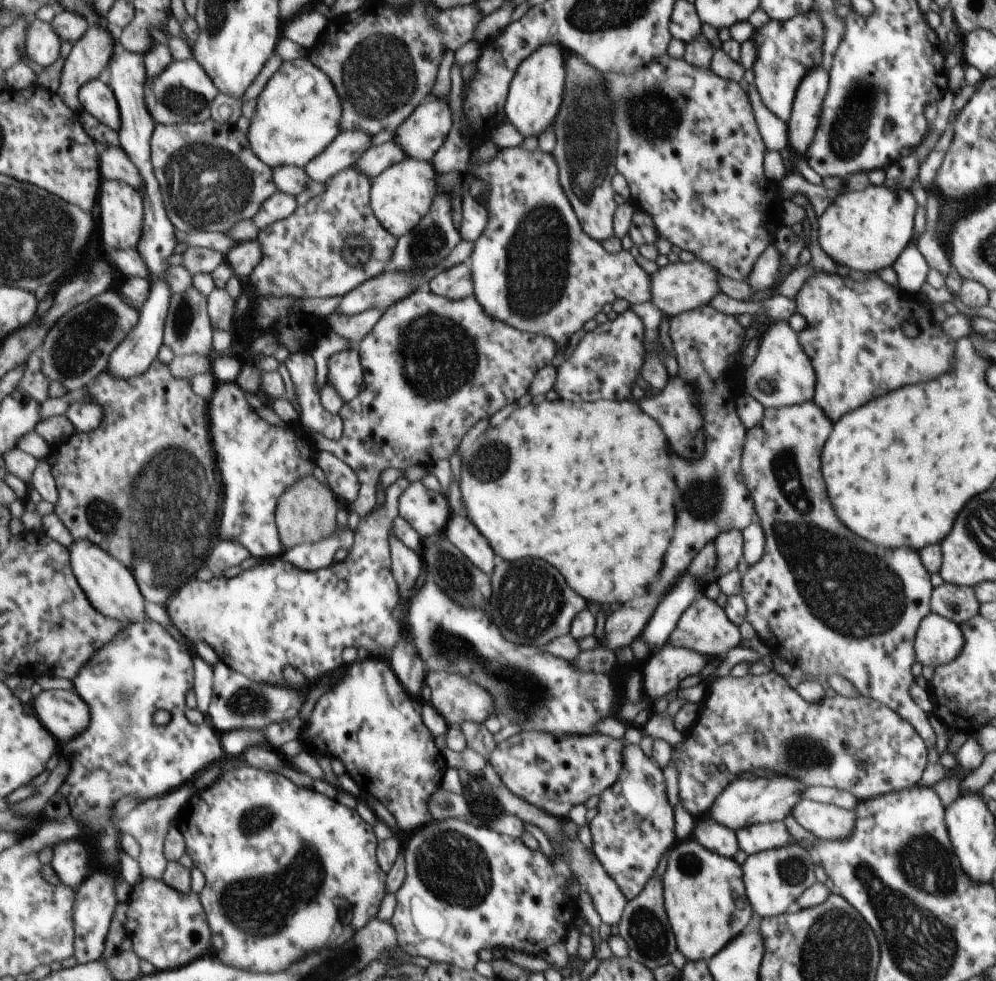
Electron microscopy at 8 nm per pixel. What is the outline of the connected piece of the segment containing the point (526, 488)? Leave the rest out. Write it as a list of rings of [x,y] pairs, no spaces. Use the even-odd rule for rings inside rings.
[[[544,400],[540,404],[527,404],[515,409],[502,424],[489,426],[484,434],[476,438],[472,448],[462,456],[462,468],[460,468],[460,490],[462,502],[464,502],[465,516],[474,522],[474,526],[494,542],[493,549],[498,550],[498,556],[504,560],[520,560],[520,558],[542,558],[546,562],[554,562],[566,578],[570,578],[570,586],[578,590],[584,598],[590,598],[590,602],[598,604],[611,604],[613,607],[625,605],[626,600],[634,600],[636,594],[642,594],[646,584],[654,578],[654,574],[662,566],[662,554],[668,548],[668,542],[672,538],[674,528],[674,478],[670,472],[670,460],[668,460],[668,444],[666,436],[660,430],[660,426],[644,414],[634,402],[622,400],[622,402],[610,402],[610,400],[598,400],[598,402],[582,402],[572,404],[566,400]]]

